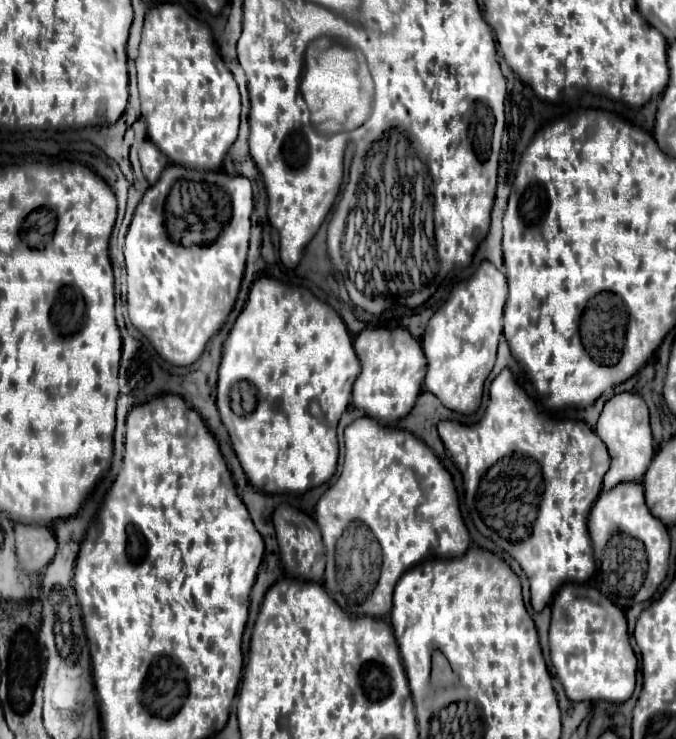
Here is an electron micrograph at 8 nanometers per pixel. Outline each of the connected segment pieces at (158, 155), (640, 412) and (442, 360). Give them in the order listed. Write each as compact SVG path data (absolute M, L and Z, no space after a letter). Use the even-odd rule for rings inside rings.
M143 141L143 145L139 147L139 161L141 161L141 169L149 185L153 185L159 179L161 171L169 163L167 157L151 141Z
M619 393L613 399L605 403L605 409L597 421L595 433L601 437L601 441L607 445L609 455L611 455L611 467L605 475L603 489L609 491L619 483L625 481L643 481L643 475L655 455L655 445L653 445L653 435L649 427L649 409L645 401L635 395L635 393Z
M485 261L469 281L461 283L457 291L451 291L447 303L429 319L425 335L421 337L421 347L429 361L425 391L433 393L443 407L463 415L473 415L479 409L483 383L493 371L497 357L497 343L503 331L505 299L505 275Z

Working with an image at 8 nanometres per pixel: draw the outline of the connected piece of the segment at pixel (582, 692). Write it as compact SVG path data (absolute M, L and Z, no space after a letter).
M565 585L553 599L549 629L551 661L571 701L623 703L633 695L637 657L629 645L627 621L611 601L593 603L585 585Z

